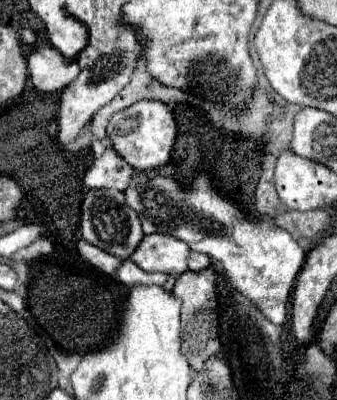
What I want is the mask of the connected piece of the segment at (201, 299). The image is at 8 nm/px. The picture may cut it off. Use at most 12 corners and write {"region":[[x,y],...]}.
{"region":[[183,272],[183,356],[193,370],[219,352],[215,272]]}

